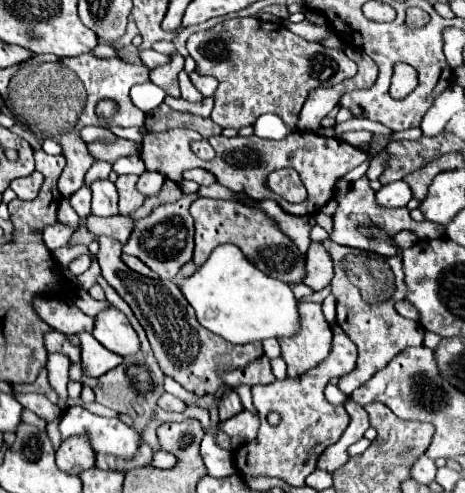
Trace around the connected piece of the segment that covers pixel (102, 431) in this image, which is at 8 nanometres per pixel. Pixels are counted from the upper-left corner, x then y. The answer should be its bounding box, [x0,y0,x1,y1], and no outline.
[58,405,142,459]

